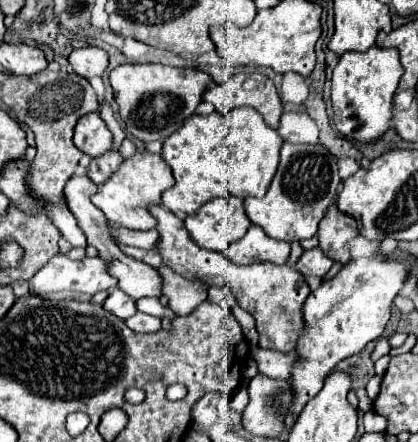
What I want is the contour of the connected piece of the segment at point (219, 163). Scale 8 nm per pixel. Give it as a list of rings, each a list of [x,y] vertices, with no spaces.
[[[243,106],[237,110],[231,110],[227,116],[221,116],[217,112],[209,116],[199,116],[193,114],[189,116],[165,142],[161,150],[161,158],[165,164],[171,168],[175,186],[163,194],[163,206],[169,208],[171,212],[185,212],[193,214],[197,208],[201,208],[205,202],[217,196],[235,196],[235,194],[251,194],[255,198],[261,198],[267,188],[271,178],[275,176],[277,164],[279,164],[279,150],[281,150],[283,138],[265,124],[261,114],[257,110]]]

